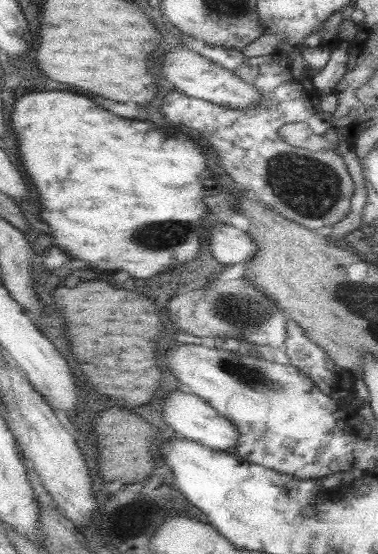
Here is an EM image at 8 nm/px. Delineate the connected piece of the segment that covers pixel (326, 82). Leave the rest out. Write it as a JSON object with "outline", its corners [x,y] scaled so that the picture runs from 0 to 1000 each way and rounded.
{"outline":[[[905,72],[889,88],[876,92],[865,114],[825,139],[825,155],[844,170],[876,168],[913,128],[921,106],[923,76]]]}

